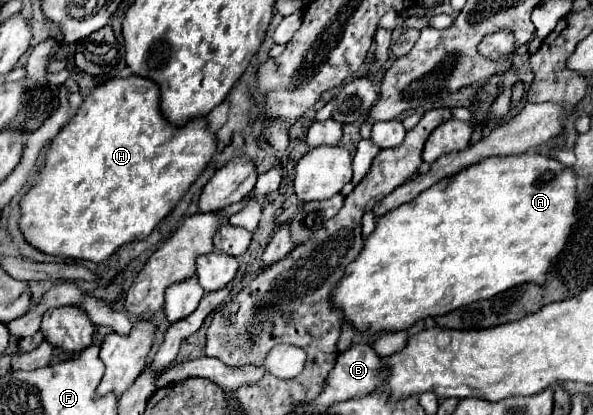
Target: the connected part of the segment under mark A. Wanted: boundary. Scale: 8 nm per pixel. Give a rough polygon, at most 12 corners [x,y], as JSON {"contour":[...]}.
{"contour":[[487,158],[377,220],[333,290],[405,330],[541,284],[575,172]]}

